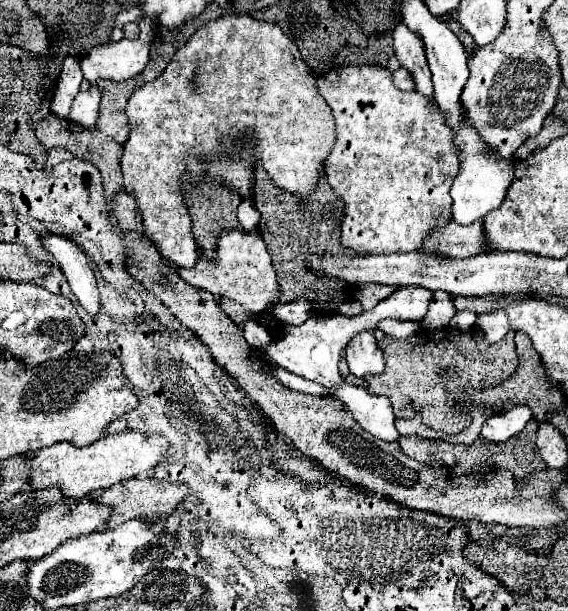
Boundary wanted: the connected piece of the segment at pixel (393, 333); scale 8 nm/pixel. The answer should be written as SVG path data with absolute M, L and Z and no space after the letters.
M382 320L376 330L380 330L386 338L408 338L420 330L420 324L412 322L398 322L398 320Z

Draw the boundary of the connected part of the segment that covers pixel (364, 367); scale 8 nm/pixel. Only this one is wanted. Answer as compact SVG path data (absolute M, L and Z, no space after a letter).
M358 332L346 346L348 370L354 376L380 374L384 370L384 354L378 348L378 342L372 332Z

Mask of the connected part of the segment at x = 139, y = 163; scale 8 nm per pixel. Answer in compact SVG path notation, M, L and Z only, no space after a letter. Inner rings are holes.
M224 16L198 28L154 82L134 90L126 114L132 130L120 160L124 188L138 204L144 234L164 258L184 268L192 268L198 256L196 240L190 234L188 208L184 208L184 200L176 192L176 180L184 168L192 168L192 172L200 172L200 176L208 176L210 180L232 184L242 198L250 198L254 162L262 160L266 172L280 188L308 196L316 186L322 162L334 140L332 114L324 108L324 100L316 96L316 76L304 64L296 44L276 24L260 22L252 16ZM246 130L256 136L254 144L246 146L238 142Z

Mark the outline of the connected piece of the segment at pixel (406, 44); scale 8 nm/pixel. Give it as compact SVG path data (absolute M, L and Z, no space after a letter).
M398 24L394 34L394 52L400 60L400 66L412 72L414 82L416 82L416 92L434 98L432 96L432 82L430 82L430 70L426 62L426 52L424 52L424 42L416 32L412 32L406 24Z

